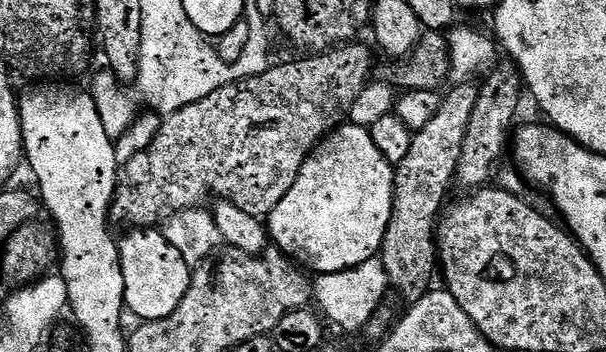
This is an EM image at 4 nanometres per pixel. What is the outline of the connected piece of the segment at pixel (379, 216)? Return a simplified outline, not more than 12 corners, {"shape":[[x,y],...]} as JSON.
{"shape":[[337,126],[268,216],[318,275],[375,258],[394,167]]}

